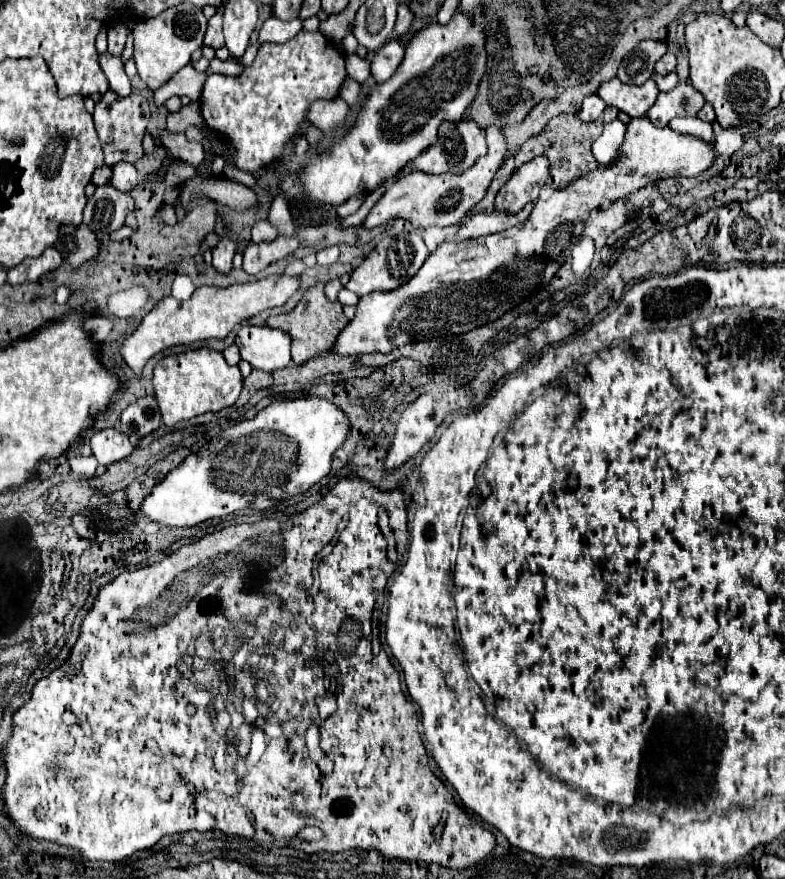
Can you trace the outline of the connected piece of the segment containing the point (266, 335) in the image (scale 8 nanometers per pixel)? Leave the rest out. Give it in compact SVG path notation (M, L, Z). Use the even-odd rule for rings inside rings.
M242 326L236 334L242 360L252 368L274 372L290 366L290 336L270 326Z

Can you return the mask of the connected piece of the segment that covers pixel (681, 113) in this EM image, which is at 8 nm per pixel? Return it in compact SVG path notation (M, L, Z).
M680 82L672 92L662 92L652 110L648 110L648 118L656 128L668 126L672 118L694 118L704 106L704 98L698 90L688 82Z

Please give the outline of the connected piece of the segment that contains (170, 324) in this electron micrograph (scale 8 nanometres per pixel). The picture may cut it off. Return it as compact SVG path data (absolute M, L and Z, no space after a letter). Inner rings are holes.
M274 274L268 278L260 278L254 282L244 284L232 284L228 288L216 288L216 286L202 286L196 288L190 300L180 302L172 296L160 300L152 312L148 312L142 320L142 324L136 328L132 336L126 338L122 344L122 358L124 362L140 376L144 364L148 358L152 358L158 352L164 352L166 348L180 346L180 344L192 344L200 340L224 340L242 320L248 320L268 308L284 306L300 288L300 276L288 276L288 274Z

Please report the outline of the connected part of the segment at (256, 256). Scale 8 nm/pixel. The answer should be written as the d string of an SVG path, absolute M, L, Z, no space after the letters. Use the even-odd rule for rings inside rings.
M278 236L272 242L260 242L260 244L248 242L248 246L244 250L244 266L242 268L248 274L258 274L268 264L290 256L294 250L296 250L296 238Z

